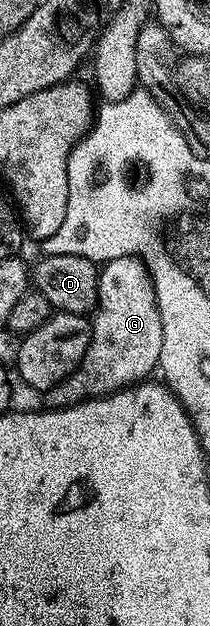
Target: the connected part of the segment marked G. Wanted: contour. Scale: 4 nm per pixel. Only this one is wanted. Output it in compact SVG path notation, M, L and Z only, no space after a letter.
M117 258L99 269L96 310L90 324L88 352L64 381L45 391L47 407L75 406L90 398L115 394L125 386L149 379L153 375L150 373L158 370L162 347L158 298L141 258Z

